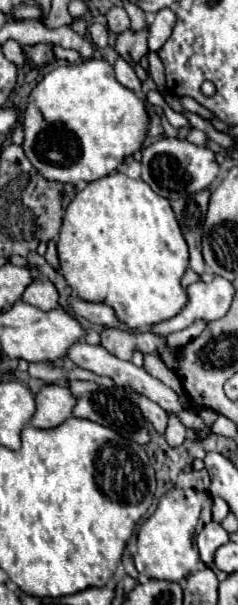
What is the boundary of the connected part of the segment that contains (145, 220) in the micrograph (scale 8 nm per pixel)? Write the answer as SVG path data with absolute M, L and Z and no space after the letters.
M113 172L101 180L89 182L81 192L77 192L63 216L57 252L61 274L75 294L87 302L103 302L111 306L119 320L129 328L147 328L169 320L187 304L187 294L181 286L181 276L189 266L185 238L169 200L155 194L143 180L133 180L123 172Z

